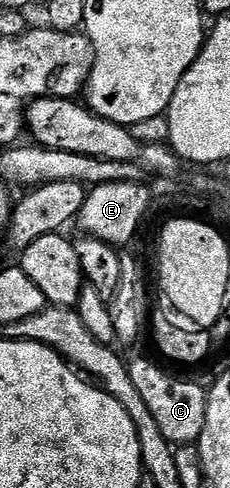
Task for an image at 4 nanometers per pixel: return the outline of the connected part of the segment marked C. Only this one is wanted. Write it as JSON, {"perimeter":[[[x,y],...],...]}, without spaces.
{"perimeter":[[[147,357],[130,358],[129,368],[141,399],[145,399],[157,427],[161,427],[161,435],[165,435],[165,439],[175,447],[196,444],[201,431],[205,431],[208,390],[202,389],[195,381],[182,381],[181,378],[166,373]]]}

